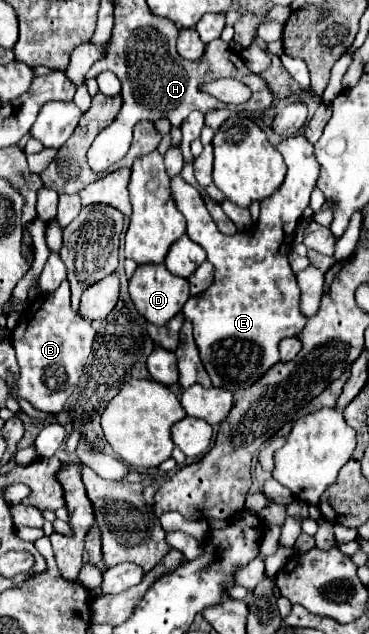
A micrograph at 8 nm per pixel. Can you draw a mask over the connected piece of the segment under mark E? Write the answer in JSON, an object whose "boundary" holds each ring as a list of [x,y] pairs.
{"boundary":[[[303,134],[285,138],[277,150],[287,164],[285,182],[275,196],[261,202],[259,222],[235,236],[217,230],[197,188],[189,186],[181,176],[171,180],[171,198],[187,220],[187,236],[207,252],[207,260],[215,268],[213,284],[203,294],[191,296],[181,312],[193,324],[193,338],[213,386],[231,392],[249,388],[277,364],[279,342],[287,336],[297,336],[307,322],[299,308],[299,286],[287,262],[287,240],[309,206],[313,184],[319,178],[319,164],[313,156],[313,144]]]}

